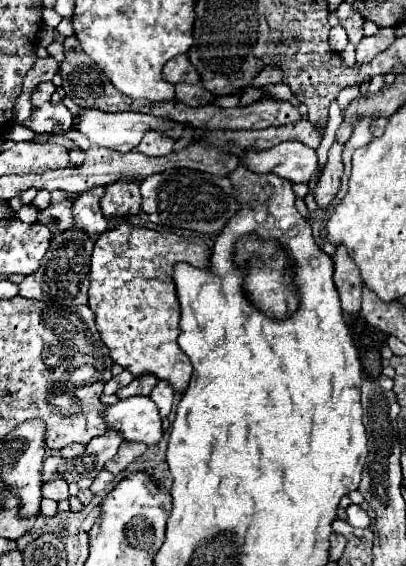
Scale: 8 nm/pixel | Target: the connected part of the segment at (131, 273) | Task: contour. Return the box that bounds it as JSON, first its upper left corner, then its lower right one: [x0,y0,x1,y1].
[89,222,211,392]

